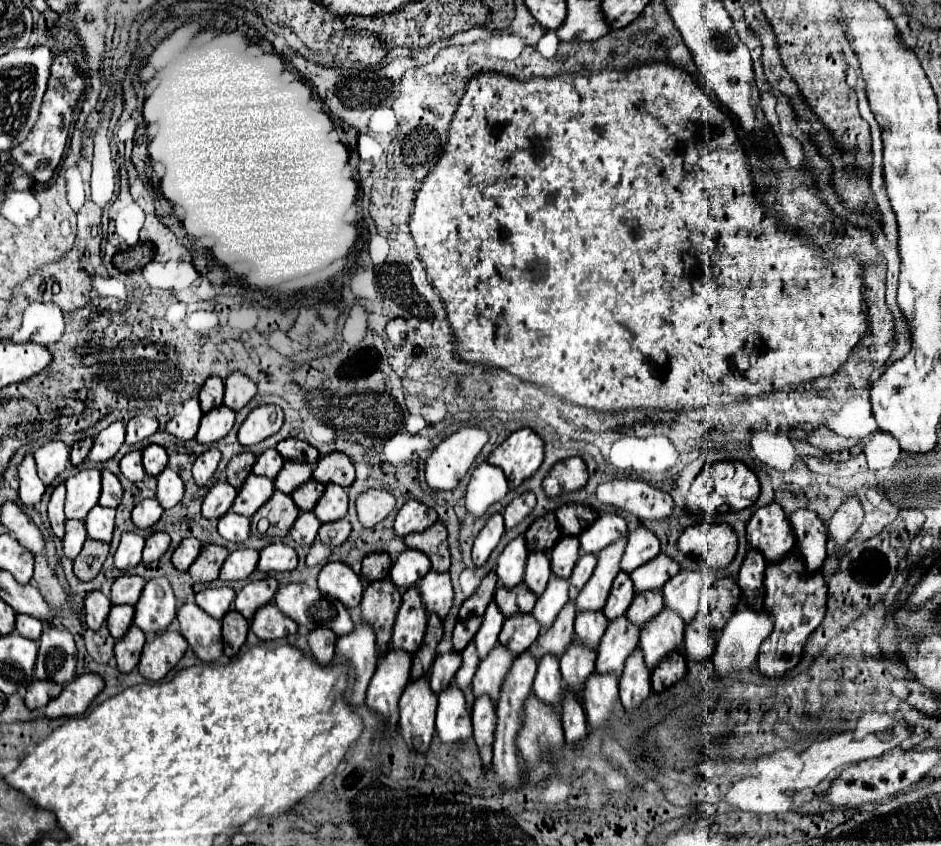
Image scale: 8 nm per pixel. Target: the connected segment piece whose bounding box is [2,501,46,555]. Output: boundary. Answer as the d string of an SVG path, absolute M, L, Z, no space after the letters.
M4 503L2 507L2 523L14 531L16 539L32 553L32 555L46 555L46 545L40 529L34 525L34 521L22 513L22 509L14 503Z

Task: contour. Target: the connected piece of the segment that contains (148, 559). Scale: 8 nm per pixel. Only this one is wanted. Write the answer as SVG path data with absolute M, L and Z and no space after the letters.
M154 533L146 539L146 547L144 547L144 557L142 557L142 563L144 565L150 565L154 561L158 561L166 549L170 547L170 537L166 533Z

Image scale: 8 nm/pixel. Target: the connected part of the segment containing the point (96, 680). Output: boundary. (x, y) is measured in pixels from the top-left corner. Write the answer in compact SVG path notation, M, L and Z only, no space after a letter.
M80 675L74 681L70 681L64 691L60 693L60 697L52 699L52 703L48 703L46 707L46 717L48 719L56 719L56 717L74 717L74 715L82 715L88 705L92 703L92 699L102 691L104 683L100 675Z

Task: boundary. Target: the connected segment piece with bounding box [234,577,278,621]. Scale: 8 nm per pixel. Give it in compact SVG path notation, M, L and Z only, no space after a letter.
M272 577L262 581L252 581L236 595L236 601L234 601L236 611L240 611L248 621L252 621L258 607L268 605L276 595L276 591L278 591L278 583Z

